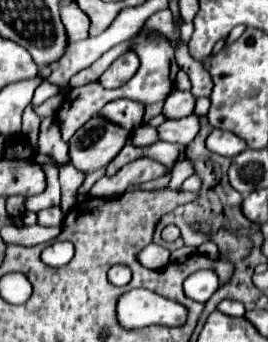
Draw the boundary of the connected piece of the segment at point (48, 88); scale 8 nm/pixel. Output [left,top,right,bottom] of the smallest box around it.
[32,81,60,107]

